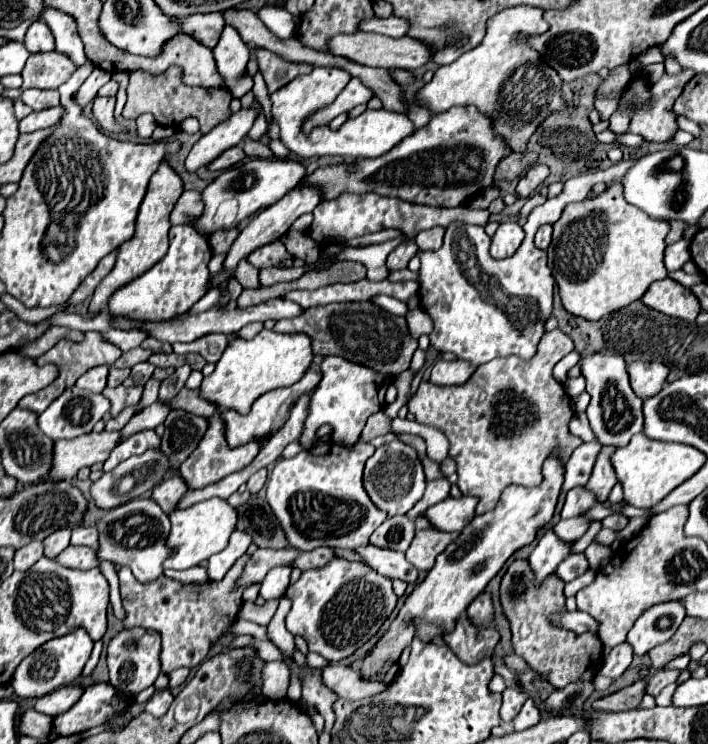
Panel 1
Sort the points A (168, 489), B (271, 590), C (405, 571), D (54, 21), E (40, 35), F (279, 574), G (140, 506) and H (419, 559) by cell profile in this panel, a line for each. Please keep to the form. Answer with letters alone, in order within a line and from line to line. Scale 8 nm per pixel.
A
B F
C
D
E
G
H

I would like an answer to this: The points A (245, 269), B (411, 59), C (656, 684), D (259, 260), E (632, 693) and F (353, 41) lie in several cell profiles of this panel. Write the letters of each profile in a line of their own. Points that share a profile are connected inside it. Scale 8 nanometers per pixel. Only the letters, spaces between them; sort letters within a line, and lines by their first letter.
A
B F
C
D
E

